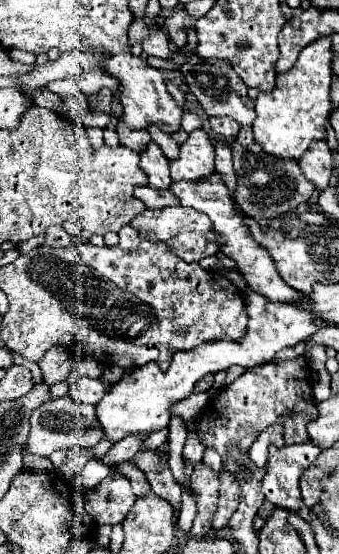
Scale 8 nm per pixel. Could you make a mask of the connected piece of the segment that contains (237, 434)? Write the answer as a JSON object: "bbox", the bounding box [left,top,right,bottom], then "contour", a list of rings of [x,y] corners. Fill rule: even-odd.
{"bbox":[196,356,318,458],"contour":[[[298,356],[292,362],[264,364],[260,370],[246,370],[230,386],[220,390],[210,408],[202,410],[196,418],[196,436],[204,448],[214,448],[222,458],[226,458],[230,446],[248,452],[250,444],[262,430],[276,424],[276,420],[282,420],[284,444],[304,444],[310,440],[306,424],[318,416],[312,390],[312,372],[308,372],[306,356]]]}

